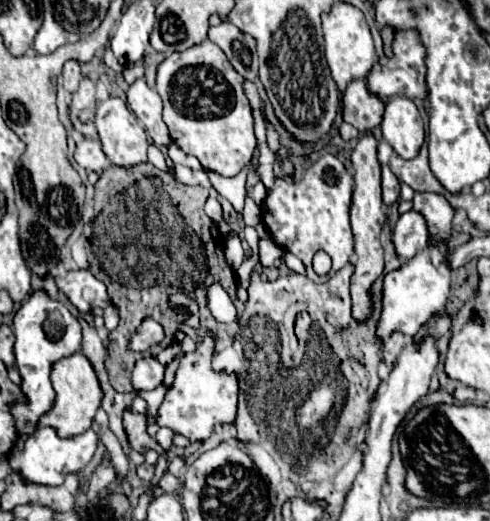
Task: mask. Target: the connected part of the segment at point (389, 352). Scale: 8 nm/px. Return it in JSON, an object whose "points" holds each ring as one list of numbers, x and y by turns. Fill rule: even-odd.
{"points":[[395,331,389,339,383,341,383,361,385,361,389,367,395,365,397,355,401,353,403,345,405,345,405,335,399,333,399,331]]}

